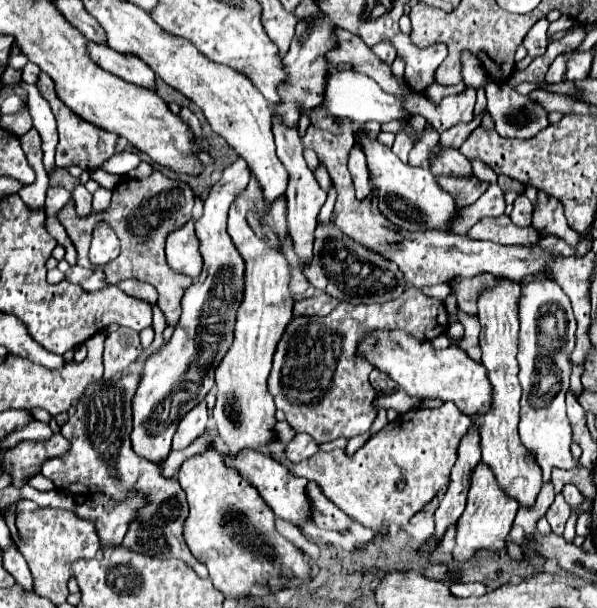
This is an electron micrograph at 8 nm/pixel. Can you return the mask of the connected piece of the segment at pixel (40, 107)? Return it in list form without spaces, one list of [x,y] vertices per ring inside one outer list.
[[[20,83],[22,89],[26,89],[26,97],[28,97],[28,107],[30,107],[30,115],[34,121],[34,127],[38,129],[40,137],[42,137],[42,149],[44,149],[44,167],[50,173],[56,165],[54,165],[54,147],[58,143],[58,133],[56,133],[56,121],[54,115],[50,111],[50,105],[44,101],[44,97],[36,91],[35,85]]]

